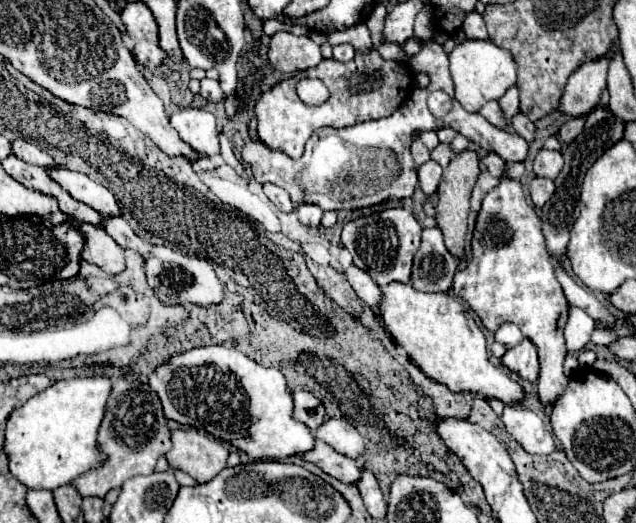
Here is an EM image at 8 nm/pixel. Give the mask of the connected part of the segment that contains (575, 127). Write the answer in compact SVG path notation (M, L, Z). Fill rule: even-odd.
M571 118L571 120L567 120L567 122L561 126L561 130L559 130L561 142L565 142L565 144L573 142L573 140L577 138L577 134L583 130L583 124L585 124L583 118Z

